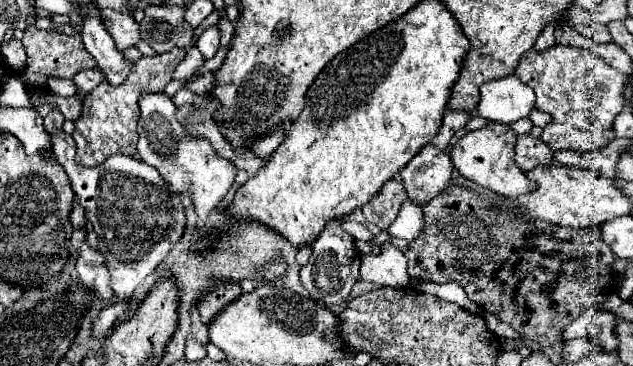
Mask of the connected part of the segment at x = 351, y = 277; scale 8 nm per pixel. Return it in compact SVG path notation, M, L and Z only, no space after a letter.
M331 220L317 242L311 245L312 252L309 262L301 268L301 284L309 292L311 300L321 302L325 306L341 304L349 298L353 284L359 280L359 270L355 270L355 262L359 260L359 250L351 234L341 228L339 220Z

